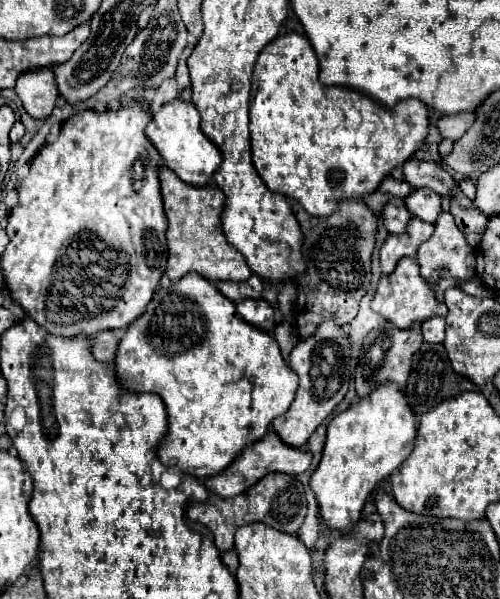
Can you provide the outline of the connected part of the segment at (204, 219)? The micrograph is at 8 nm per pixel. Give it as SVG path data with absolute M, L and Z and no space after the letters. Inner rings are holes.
M162 167L158 173L160 191L164 201L164 213L168 217L168 263L166 275L170 281L180 281L186 273L196 271L208 281L246 281L250 277L250 269L238 249L234 249L220 229L220 209L224 207L224 193L218 187L192 187L180 181L170 169Z

